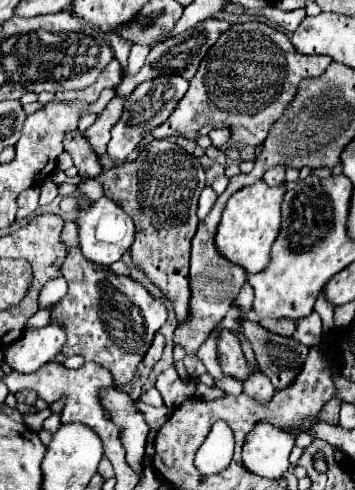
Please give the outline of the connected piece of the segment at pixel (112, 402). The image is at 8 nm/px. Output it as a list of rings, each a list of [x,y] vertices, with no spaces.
[[[107,387],[107,391],[99,391],[99,401],[103,403],[105,411],[111,411],[111,421],[119,427],[121,425],[121,441],[127,451],[127,463],[141,473],[141,463],[145,455],[145,443],[149,435],[147,425],[142,413],[133,405],[133,399],[123,393],[121,389]]]

